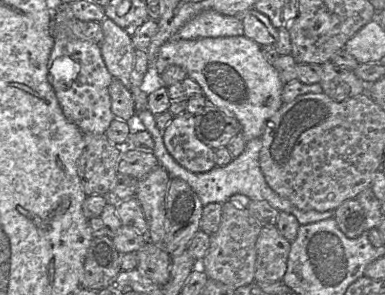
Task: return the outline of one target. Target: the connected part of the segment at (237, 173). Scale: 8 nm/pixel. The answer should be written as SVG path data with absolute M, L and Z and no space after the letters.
M148 109L137 112L136 114L136 128L143 128L147 130L154 141L153 154L159 161L159 165L163 167L171 176L171 178L179 178L187 182L194 192L199 197L203 206L210 203L223 204L234 194L242 194L249 199L253 200L264 200L267 201L273 208L279 212L286 212L296 217L300 225L311 224L320 222L329 218L334 217L334 211L329 210L325 212L318 212L315 210L302 211L293 206L288 200L281 198L275 193L265 181L264 175L260 169L259 156L262 147L261 137L254 138L247 142L244 151L237 158L226 166L220 167L215 166L212 170L205 173L192 173L178 164L174 158L167 151L162 131L156 125L155 115Z

